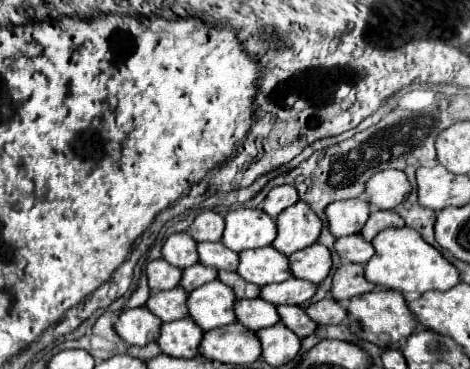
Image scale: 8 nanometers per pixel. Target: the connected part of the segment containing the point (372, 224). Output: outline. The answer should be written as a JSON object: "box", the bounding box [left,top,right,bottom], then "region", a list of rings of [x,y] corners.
{"box":[360,210,404,240],"region":[[[374,210],[360,234],[366,240],[374,240],[378,232],[386,228],[400,228],[400,226],[404,226],[404,220],[400,220],[400,216],[394,210]]]}

